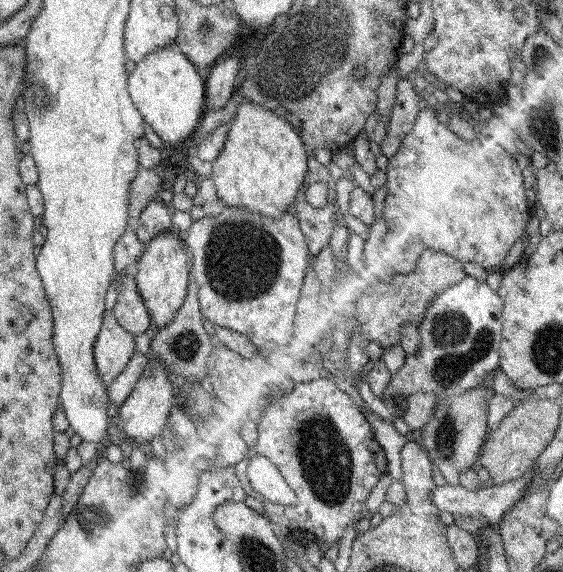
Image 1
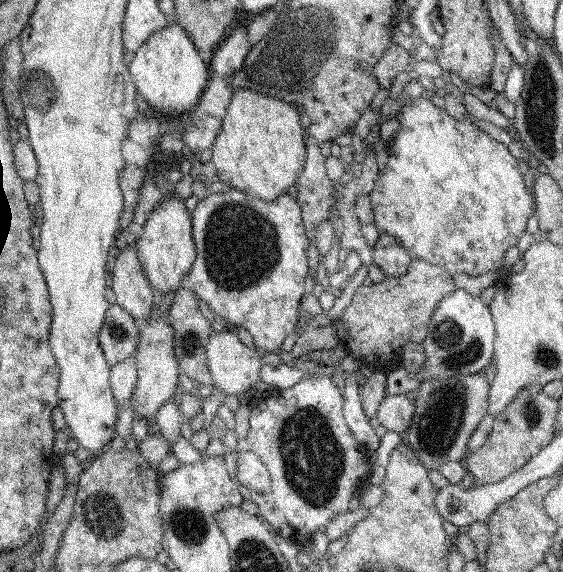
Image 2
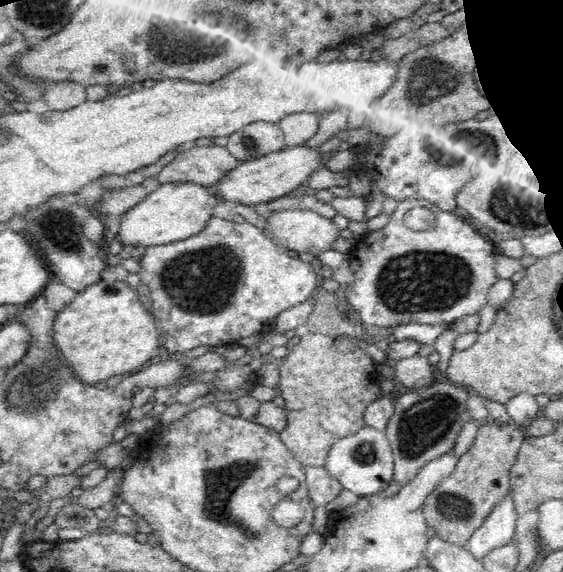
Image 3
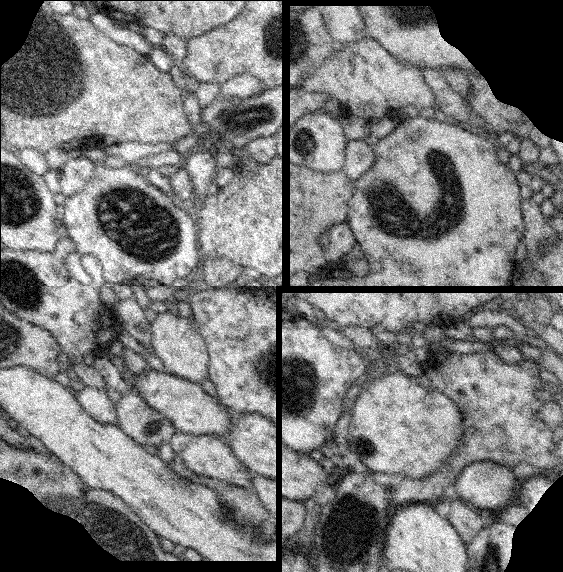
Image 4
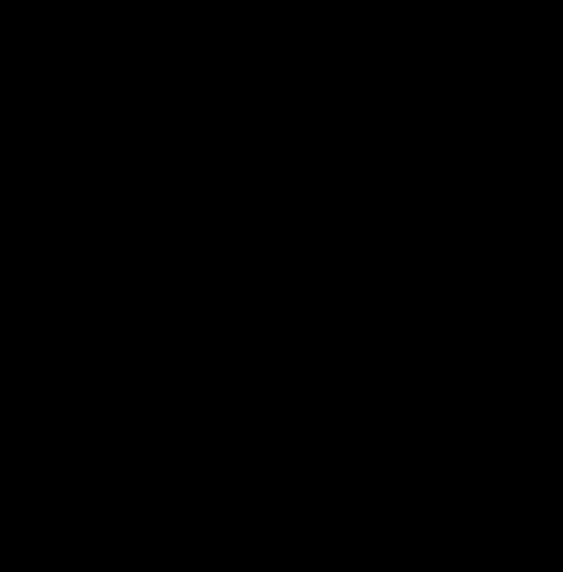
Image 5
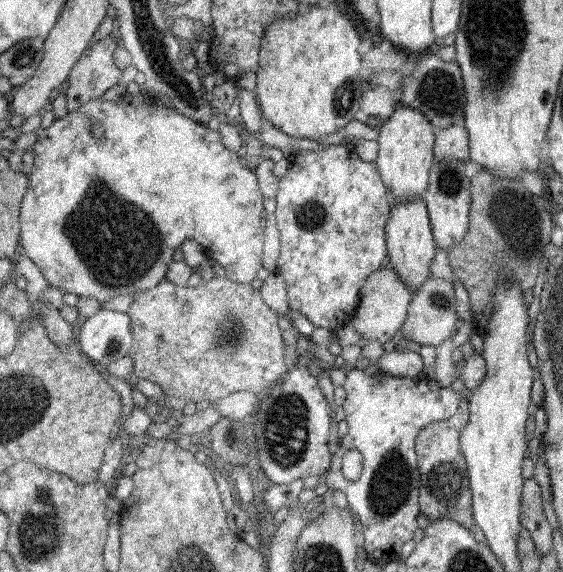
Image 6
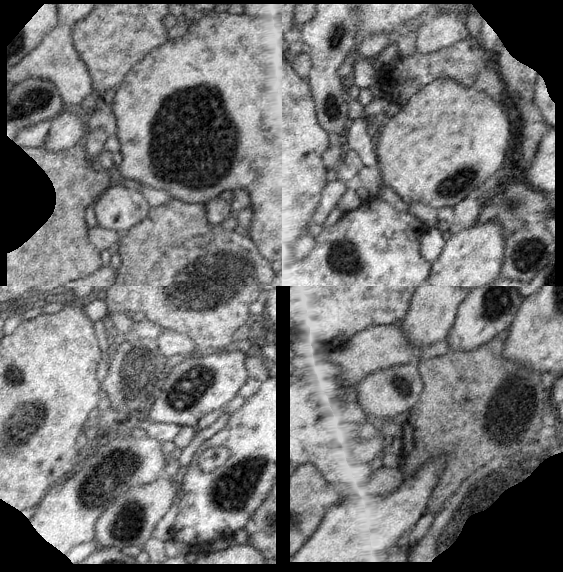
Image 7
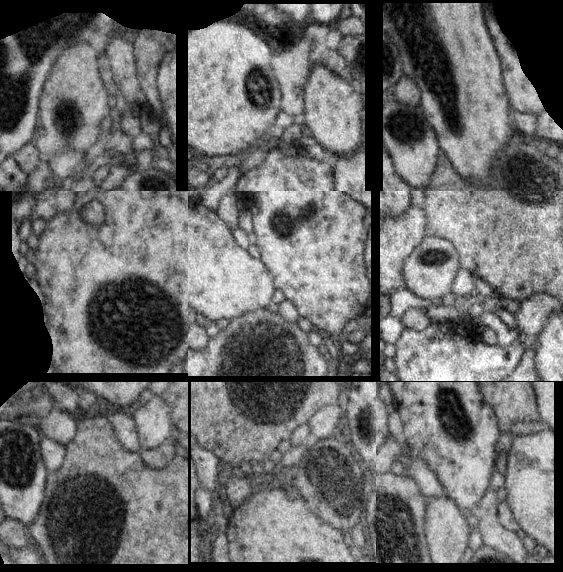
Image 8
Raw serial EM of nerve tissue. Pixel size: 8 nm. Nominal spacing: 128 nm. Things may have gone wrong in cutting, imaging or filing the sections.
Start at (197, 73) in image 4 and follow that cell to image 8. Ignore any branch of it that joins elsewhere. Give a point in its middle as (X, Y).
(108, 523)

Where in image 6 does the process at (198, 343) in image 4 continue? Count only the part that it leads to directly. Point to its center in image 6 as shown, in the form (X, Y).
(383, 300)

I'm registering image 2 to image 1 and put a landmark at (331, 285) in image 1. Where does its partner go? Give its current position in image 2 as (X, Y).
(333, 279)

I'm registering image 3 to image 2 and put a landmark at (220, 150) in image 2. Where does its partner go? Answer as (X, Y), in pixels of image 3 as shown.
(114, 291)

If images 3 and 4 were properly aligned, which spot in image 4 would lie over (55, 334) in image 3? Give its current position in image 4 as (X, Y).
(423, 453)

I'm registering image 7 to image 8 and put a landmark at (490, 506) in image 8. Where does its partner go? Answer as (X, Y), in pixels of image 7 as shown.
(185, 545)

